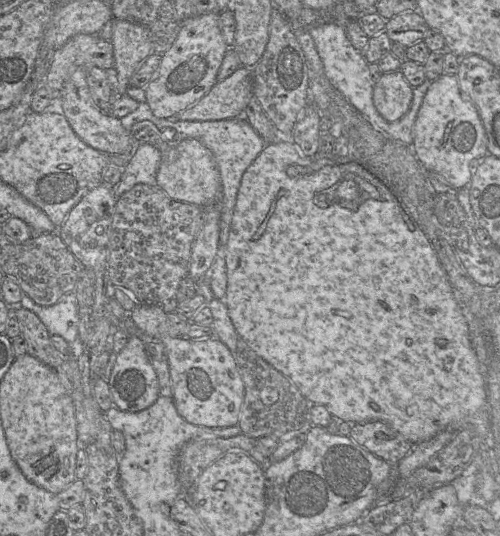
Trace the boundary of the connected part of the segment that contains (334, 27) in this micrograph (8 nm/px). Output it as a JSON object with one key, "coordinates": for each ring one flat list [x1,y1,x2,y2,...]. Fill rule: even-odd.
{"coordinates":[[324,21,313,26,309,33,323,62,325,74,334,88,366,117,376,130,390,139,401,141,412,147,414,123,432,81,426,79,421,85,413,88,413,98,408,112,401,119,395,122,388,122,374,106,373,87,375,83,373,83,370,76,369,63,365,60,363,54,357,51,350,43,346,34,345,24,340,24,337,21]]}

